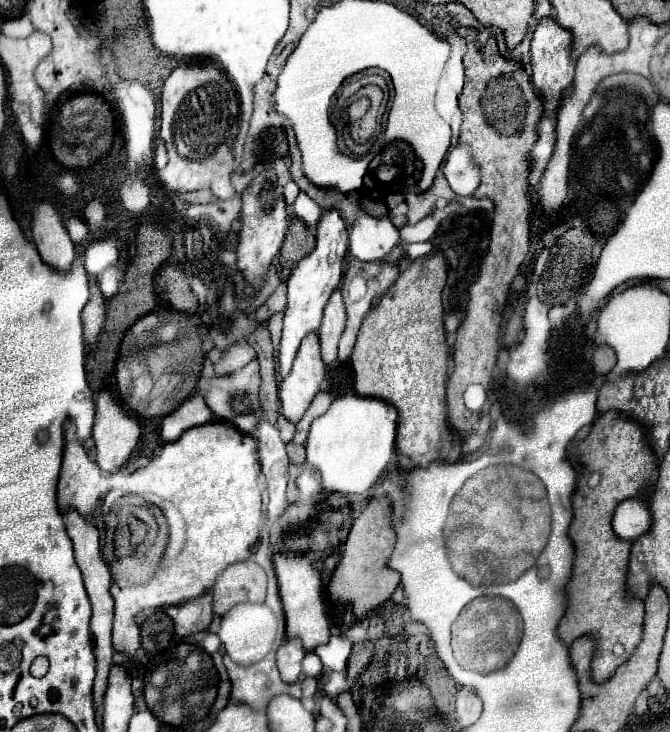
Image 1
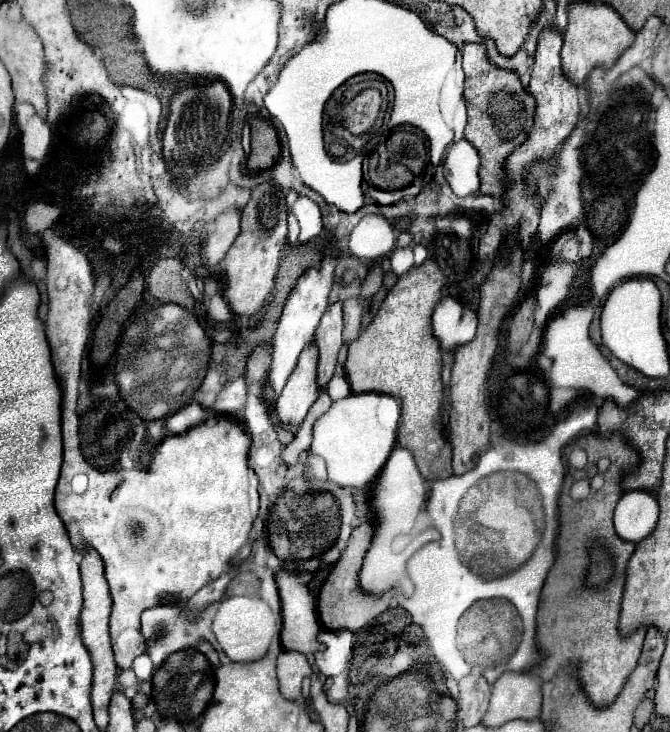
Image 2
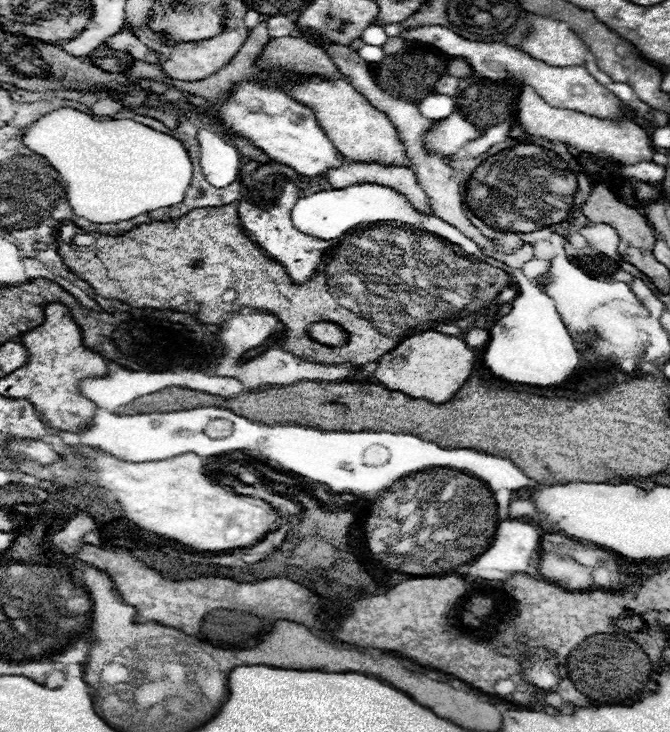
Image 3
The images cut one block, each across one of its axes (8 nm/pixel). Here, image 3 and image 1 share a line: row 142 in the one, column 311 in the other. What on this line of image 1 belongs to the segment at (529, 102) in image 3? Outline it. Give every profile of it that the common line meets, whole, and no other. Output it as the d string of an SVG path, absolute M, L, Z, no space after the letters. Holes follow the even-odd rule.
M276 554L274 568L278 578L278 592L284 606L286 618L286 638L300 638L302 646L312 652L320 644L328 644L330 638L330 622L328 622L328 606L322 596L322 582L320 574L310 562L308 554Z

